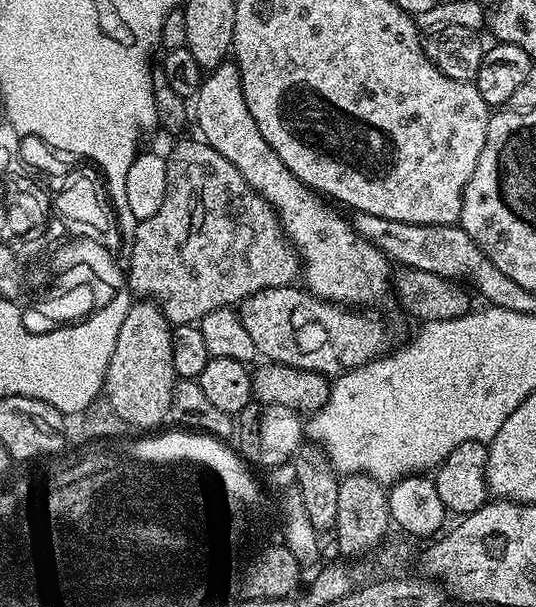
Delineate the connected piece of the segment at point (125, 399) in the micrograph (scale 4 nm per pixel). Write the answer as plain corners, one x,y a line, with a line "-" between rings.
136,300
128,307
126,320
118,332
114,352
104,377
103,397
122,416
129,427
137,426
140,432
148,432
151,426
169,417
172,393
178,381
174,372
174,360
170,356
172,331
166,316
151,300

